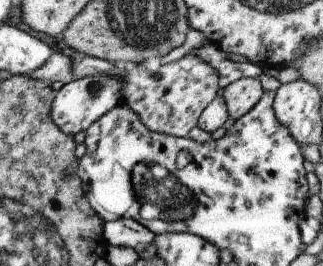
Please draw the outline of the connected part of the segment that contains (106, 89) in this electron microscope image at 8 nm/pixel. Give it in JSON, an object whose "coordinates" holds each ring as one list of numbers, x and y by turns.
{"coordinates":[[110,73,73,79,53,93,54,100,50,109,52,122,64,134,71,137,76,132,84,132,92,122,98,120,105,112,111,111,121,102,120,88,121,80]]}

